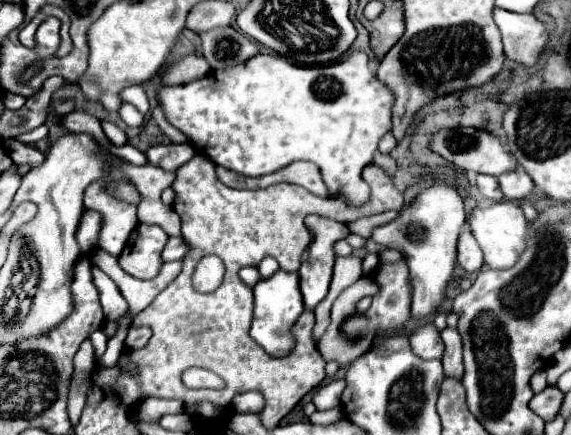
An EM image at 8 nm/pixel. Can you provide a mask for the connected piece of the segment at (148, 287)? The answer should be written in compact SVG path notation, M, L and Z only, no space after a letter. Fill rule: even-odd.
M101 249L95 252L93 263L97 264L117 284L117 288L119 288L122 296L128 303L132 319L149 306L161 290L165 290L179 276L179 272L183 268L181 260L177 260L177 262L165 262L157 278L153 278L153 280L139 280L139 278L129 276L119 266L117 258L113 258L107 252L101 252Z

